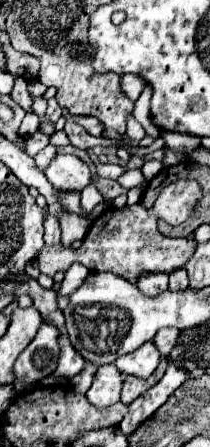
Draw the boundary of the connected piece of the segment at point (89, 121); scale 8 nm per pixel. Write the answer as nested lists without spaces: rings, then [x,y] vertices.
[[[62,110],[62,115],[71,121],[77,122],[82,127],[84,127],[89,134],[93,136],[100,136],[103,131],[104,127],[103,125],[97,120],[97,118],[92,116],[73,116],[69,114],[68,110]]]

